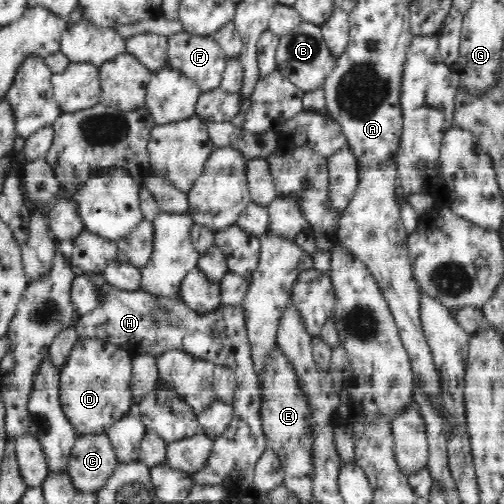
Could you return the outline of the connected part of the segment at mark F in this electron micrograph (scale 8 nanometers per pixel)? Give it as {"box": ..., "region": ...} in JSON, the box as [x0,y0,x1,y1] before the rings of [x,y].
{"box":[167,31,227,92],"region":[[[181,31],[167,39],[167,64],[191,78],[202,92],[220,87],[227,56],[212,36]]]}

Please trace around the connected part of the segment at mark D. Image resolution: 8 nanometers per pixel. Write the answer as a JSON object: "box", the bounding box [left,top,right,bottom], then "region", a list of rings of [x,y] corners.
{"box":[59,338,134,435],"region":[[[78,338],[72,346],[59,374],[59,401],[78,434],[104,435],[119,419],[126,418],[134,403],[131,362],[127,349],[98,338]]]}

